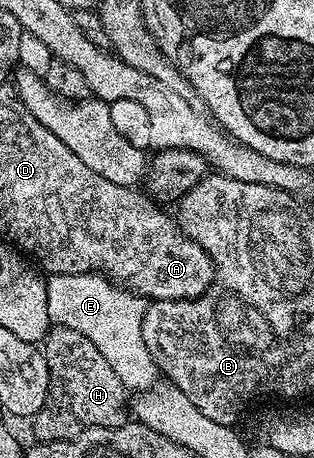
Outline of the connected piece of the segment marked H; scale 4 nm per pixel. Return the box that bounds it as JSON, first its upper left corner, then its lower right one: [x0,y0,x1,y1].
[42,327,129,429]

